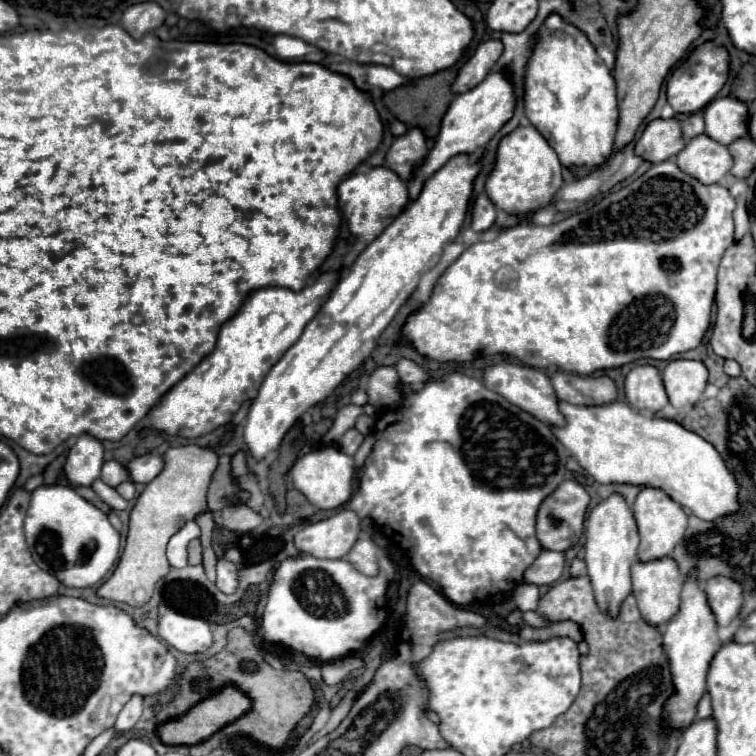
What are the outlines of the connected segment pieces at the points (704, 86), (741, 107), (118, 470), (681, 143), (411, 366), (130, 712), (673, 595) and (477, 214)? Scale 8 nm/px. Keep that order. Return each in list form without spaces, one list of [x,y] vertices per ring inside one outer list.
[[[705,42],[703,46],[695,48],[695,52],[669,76],[667,100],[675,114],[691,114],[703,110],[723,88],[727,76],[729,76],[729,52],[723,46],[713,46],[713,42]]]
[[[715,98],[705,110],[705,134],[719,144],[729,146],[731,142],[747,136],[747,106],[733,98]]]
[[[109,460],[103,464],[103,470],[101,470],[101,480],[109,486],[119,486],[121,482],[127,480],[127,470],[123,464],[119,464],[117,460]]]
[[[653,120],[645,126],[635,144],[635,154],[651,164],[675,158],[685,148],[685,138],[677,120]]]
[[[401,358],[401,360],[395,364],[395,368],[397,368],[397,374],[399,374],[401,382],[413,386],[415,390],[423,388],[423,382],[427,380],[427,374],[423,372],[423,368],[421,368],[419,364],[415,364],[415,362],[409,360],[409,358]]]
[[[141,694],[131,696],[131,700],[123,706],[123,710],[117,716],[117,722],[115,722],[117,732],[127,732],[137,724],[137,720],[141,718],[141,712],[143,712],[143,700],[145,698]]]
[[[661,558],[649,564],[639,564],[635,562],[631,568],[631,582],[633,582],[633,596],[637,600],[641,618],[649,624],[649,626],[663,626],[667,624],[677,612],[679,612],[679,594],[681,594],[681,586],[685,582],[685,578],[679,574],[679,568],[675,566],[673,558]]]
[[[481,192],[475,202],[473,202],[473,210],[471,210],[471,228],[477,232],[485,232],[489,230],[497,220],[497,210],[495,204],[489,200],[489,196],[485,192]]]

